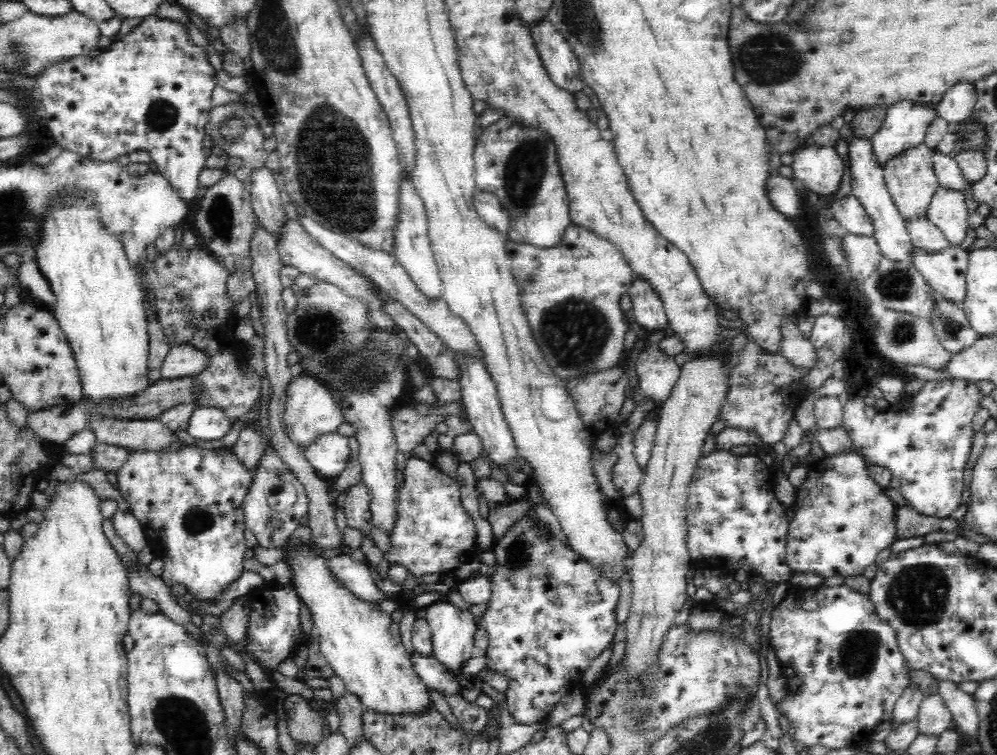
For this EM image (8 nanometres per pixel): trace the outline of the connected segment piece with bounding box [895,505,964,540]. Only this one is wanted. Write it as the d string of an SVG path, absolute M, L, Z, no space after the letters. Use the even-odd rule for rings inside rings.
M898 505L896 508L895 524L898 524L897 540L902 538L925 537L925 535L940 531L958 531L959 527L964 526L963 522L948 519L938 519L932 516L923 516L908 505Z

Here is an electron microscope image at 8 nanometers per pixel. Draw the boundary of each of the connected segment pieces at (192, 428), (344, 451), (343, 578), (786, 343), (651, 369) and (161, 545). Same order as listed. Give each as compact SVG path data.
M196 406L187 428L188 434L198 440L220 440L232 428L231 421L215 406Z
M330 432L310 442L303 450L304 456L323 480L335 481L347 468L351 459L348 437Z
M338 554L327 560L327 566L335 580L360 601L377 603L387 598L376 585L372 568L366 563L352 559L348 554Z
M784 323L782 334L779 354L792 364L810 370L817 362L817 352L811 341L804 340L796 323Z
M658 346L646 348L638 356L635 367L641 394L654 407L662 406L678 382L681 367L673 356L662 353Z
M192 445L169 451L131 451L115 487L146 534L147 544L162 560L161 579L171 588L183 585L194 600L216 604L244 568L245 521L242 503L253 473L234 454Z

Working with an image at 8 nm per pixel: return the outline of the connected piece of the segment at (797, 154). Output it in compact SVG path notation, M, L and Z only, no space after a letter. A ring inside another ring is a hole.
M806 142L806 145L798 146L792 155L793 179L802 182L806 194L813 192L827 199L836 196L844 170L836 148L818 147Z

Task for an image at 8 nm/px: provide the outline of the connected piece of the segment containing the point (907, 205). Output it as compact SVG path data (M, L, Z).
M924 145L910 147L884 166L884 182L904 222L927 216L927 206L939 184L932 166L933 150Z

